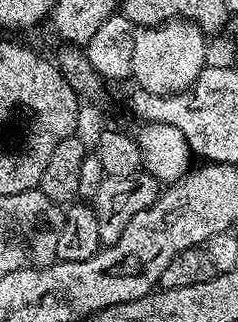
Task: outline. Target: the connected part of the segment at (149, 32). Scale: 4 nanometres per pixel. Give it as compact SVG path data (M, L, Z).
M175 18L171 22L165 22L162 26L142 26L134 33L133 47L131 48L131 68L133 69L131 78L132 81L137 81L136 85L142 90L151 92L152 94L178 94L180 90L187 90L192 86L193 82L199 76L199 72L205 69L207 65L207 59L205 59L205 41L207 41L207 35L204 30L200 30L194 22L187 22L184 18Z

